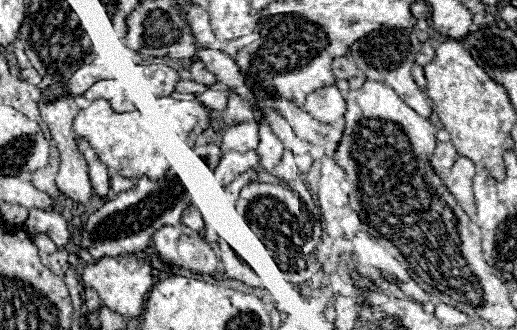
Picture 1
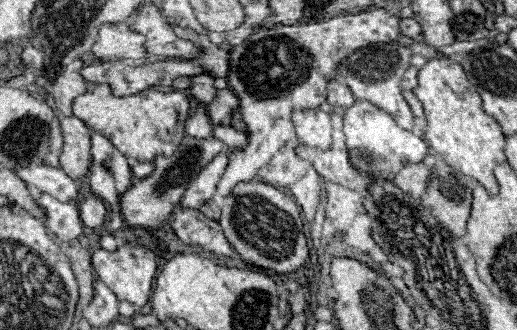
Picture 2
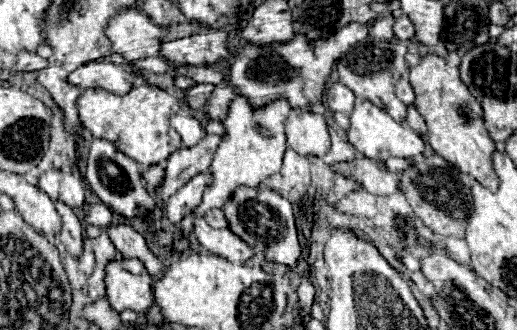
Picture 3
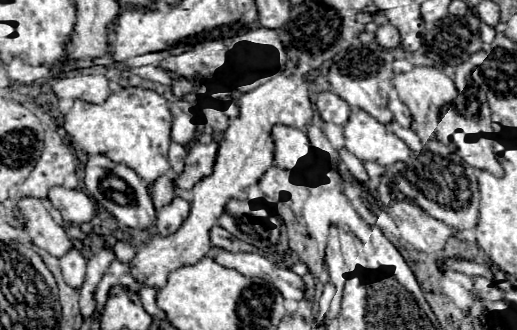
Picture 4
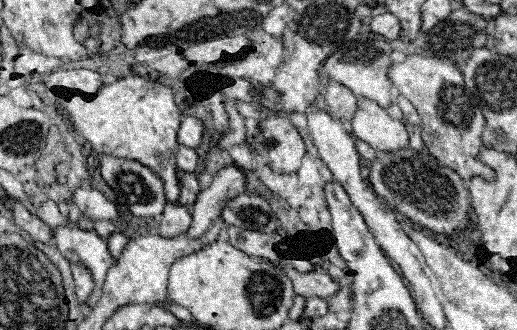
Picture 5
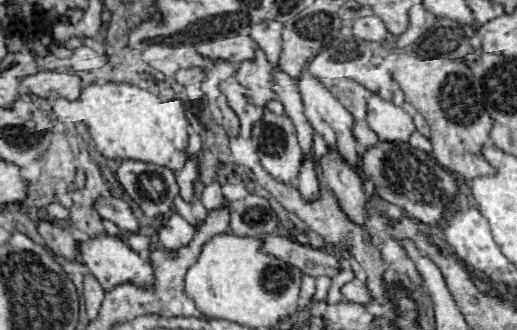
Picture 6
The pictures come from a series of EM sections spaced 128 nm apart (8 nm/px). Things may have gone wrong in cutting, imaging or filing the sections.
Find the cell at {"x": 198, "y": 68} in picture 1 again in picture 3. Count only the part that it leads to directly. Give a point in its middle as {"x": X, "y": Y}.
{"x": 197, "y": 97}

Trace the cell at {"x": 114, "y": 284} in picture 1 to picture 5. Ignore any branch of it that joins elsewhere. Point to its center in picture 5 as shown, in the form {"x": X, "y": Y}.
{"x": 130, "y": 319}

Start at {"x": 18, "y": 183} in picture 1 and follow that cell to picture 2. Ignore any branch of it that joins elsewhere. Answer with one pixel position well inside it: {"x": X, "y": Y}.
{"x": 53, "y": 181}

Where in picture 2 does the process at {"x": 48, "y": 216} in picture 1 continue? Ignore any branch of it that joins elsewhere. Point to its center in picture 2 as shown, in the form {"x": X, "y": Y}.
{"x": 63, "y": 218}

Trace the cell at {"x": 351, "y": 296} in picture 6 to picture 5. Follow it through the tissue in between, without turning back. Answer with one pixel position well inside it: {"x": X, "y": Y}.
{"x": 320, "y": 284}

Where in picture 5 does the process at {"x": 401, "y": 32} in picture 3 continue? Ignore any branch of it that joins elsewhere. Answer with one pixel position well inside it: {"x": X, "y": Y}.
{"x": 386, "y": 25}

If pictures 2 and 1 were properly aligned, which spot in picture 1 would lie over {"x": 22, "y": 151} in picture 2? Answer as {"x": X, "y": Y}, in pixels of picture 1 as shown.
{"x": 14, "y": 172}

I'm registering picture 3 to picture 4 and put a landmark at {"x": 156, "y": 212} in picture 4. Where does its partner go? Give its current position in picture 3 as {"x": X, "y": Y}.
{"x": 162, "y": 203}

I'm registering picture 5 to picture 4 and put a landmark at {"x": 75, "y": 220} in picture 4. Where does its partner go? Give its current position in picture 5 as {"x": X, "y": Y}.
{"x": 81, "y": 211}

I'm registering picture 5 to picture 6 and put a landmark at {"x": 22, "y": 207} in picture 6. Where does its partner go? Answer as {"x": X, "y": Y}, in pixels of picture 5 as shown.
{"x": 13, "y": 209}

